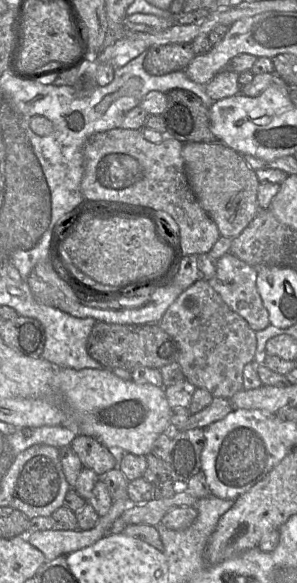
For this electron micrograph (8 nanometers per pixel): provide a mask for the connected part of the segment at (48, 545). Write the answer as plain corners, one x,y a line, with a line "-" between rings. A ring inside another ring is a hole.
129,498
113,500
108,513
99,517
96,526
90,530
44,530
27,533
26,540
40,550
46,561
51,561
58,556
81,550
93,545
104,537
106,530
119,518
130,505

